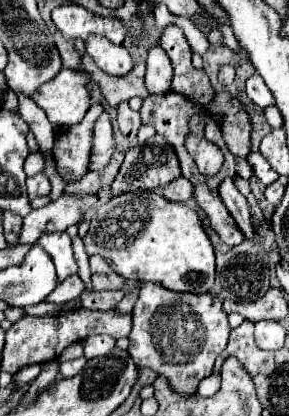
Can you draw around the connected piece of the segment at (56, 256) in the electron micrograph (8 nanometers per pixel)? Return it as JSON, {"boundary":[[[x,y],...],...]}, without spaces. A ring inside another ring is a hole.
{"boundary":[[[65,231],[63,233],[45,233],[43,237],[39,237],[37,243],[51,255],[51,259],[57,267],[59,283],[63,283],[65,277],[77,273],[77,263],[75,263],[73,249],[71,249],[71,239]]]}

